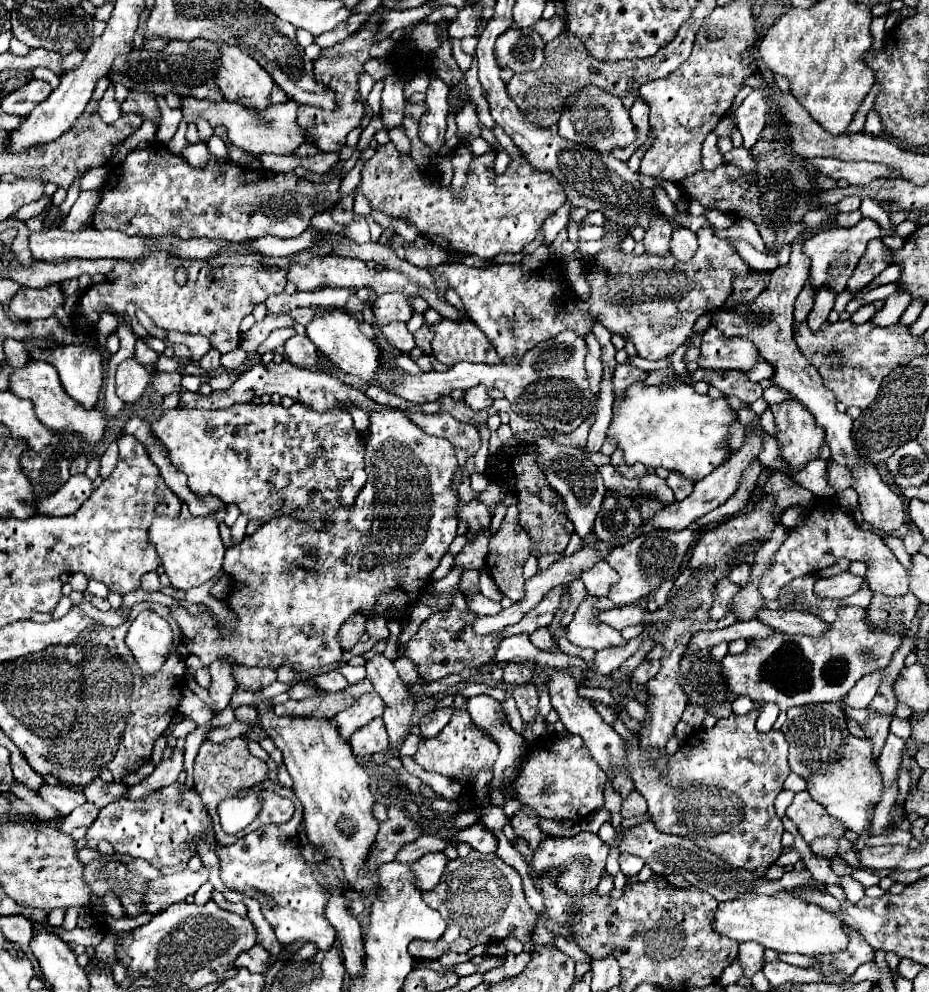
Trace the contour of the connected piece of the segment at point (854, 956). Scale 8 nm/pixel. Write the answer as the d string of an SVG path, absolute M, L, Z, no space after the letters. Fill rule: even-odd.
M852 928L846 930L848 932L848 938L850 938L850 944L844 952L840 954L834 954L834 956L820 956L818 960L822 960L822 970L818 968L818 972L822 974L834 974L834 972L842 972L842 974L854 974L854 970L860 966L860 964L866 964L866 962L872 962L874 960L874 950L870 948L870 944Z

